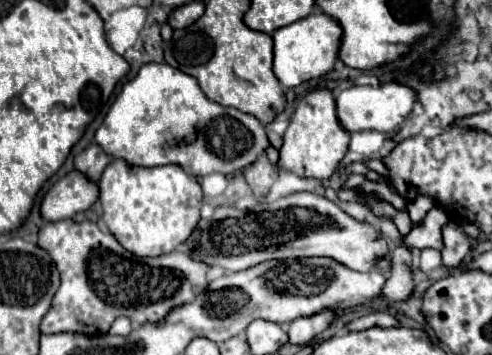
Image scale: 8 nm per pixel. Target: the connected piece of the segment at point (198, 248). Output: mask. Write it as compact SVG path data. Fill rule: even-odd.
M294 193L288 197L280 197L272 203L256 203L254 209L240 211L236 207L216 207L214 215L210 219L200 219L188 241L184 243L184 249L188 255L196 261L202 261L206 265L218 265L226 271L242 271L252 265L258 265L268 259L298 259L298 257L330 257L338 263L346 265L348 269L356 271L372 271L376 269L374 263L388 255L388 243L382 237L380 231L376 231L368 223L360 223L352 219L348 213L344 213L336 203L328 201L322 195L316 193Z

